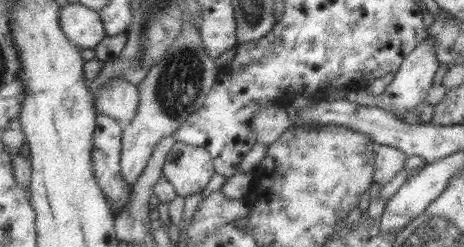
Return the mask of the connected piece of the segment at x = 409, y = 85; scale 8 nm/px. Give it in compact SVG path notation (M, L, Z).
M428 36L404 58L398 71L393 74L392 80L384 88L382 93L373 96L364 90L355 92L347 91L345 99L348 100L348 102L355 102L356 104L362 104L364 106L376 106L393 114L398 120L402 119L403 114L415 108L421 109L424 97L430 90L432 80L434 80L432 76L434 76L434 72L436 72L438 66L440 66L438 65L438 61L436 61L434 51L432 51L431 38L427 37Z

